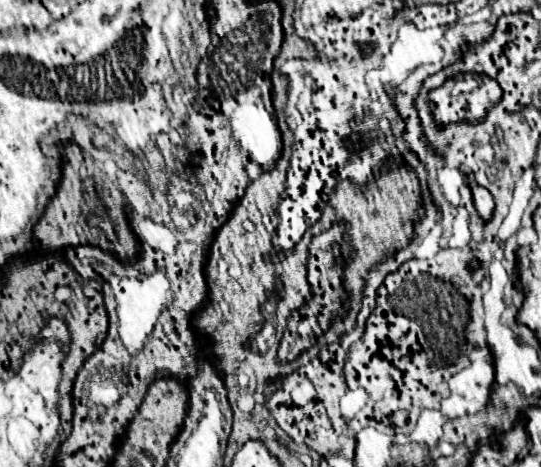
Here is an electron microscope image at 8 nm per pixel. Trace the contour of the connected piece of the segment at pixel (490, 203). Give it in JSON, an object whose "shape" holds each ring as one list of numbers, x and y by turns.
{"shape":[[470,179,470,191,472,191,472,203,474,203,478,215,482,217,484,223,488,223,492,219,492,213,494,213,494,199,492,199,492,195,482,185,474,183,472,179]]}

